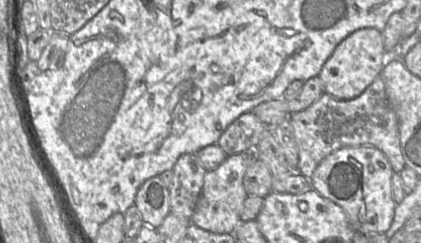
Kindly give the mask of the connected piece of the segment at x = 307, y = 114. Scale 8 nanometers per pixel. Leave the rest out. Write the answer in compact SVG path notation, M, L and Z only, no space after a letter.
M379 75L358 97L339 100L324 93L311 106L290 114L289 121L294 129L298 146L298 170L310 178L318 164L334 151L353 146L373 146L384 153L394 172L400 174L405 168L402 154L399 122L387 99L383 79Z

